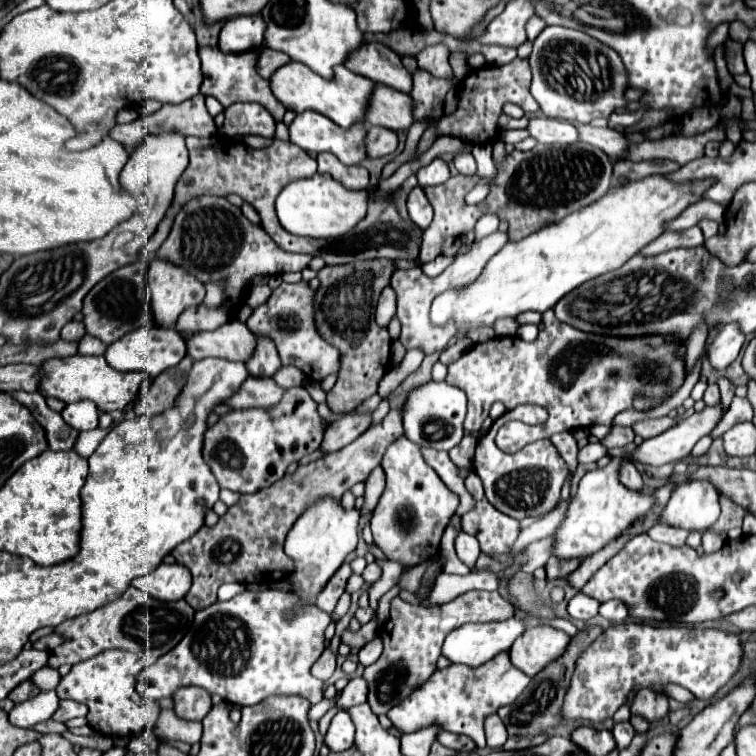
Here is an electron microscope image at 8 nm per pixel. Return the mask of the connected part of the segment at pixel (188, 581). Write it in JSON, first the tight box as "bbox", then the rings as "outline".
{"bbox":[132,563,192,601],"outline":[[[162,563],[152,573],[134,579],[132,585],[150,593],[160,601],[178,601],[188,593],[192,585],[192,575],[180,563],[174,565]]]}

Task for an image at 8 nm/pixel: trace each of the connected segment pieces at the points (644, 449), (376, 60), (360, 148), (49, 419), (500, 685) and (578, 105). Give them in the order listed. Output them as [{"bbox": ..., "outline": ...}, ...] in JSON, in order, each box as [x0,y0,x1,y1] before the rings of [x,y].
[{"bbox":[634,403,722,465],"outline":[[[722,403],[714,407],[704,407],[700,413],[694,413],[688,419],[678,421],[668,431],[642,441],[642,445],[636,447],[634,457],[650,459],[650,465],[664,465],[672,459],[682,459],[690,453],[690,449],[698,443],[700,437],[712,433],[712,429],[720,423],[722,415]]]},{"bbox":[346,43,412,93],"outline":[[[366,43],[350,55],[346,67],[362,77],[372,79],[374,83],[392,87],[402,93],[412,91],[412,75],[402,65],[400,57],[380,43]]]},{"bbox":[288,111,366,165],"outline":[[[304,111],[304,113],[296,115],[296,119],[288,127],[288,131],[290,131],[290,143],[298,145],[300,149],[310,153],[312,157],[316,157],[318,153],[330,151],[346,165],[358,165],[366,157],[366,149],[364,149],[366,125],[364,123],[356,123],[350,129],[342,129],[334,121],[330,121],[328,117],[324,117],[324,115],[316,113],[316,111]]]},{"bbox":[10,391,78,451],"outline":[[[14,391],[10,393],[20,405],[28,407],[32,417],[44,427],[46,431],[46,439],[48,439],[48,447],[56,449],[56,451],[68,451],[74,447],[78,431],[74,431],[74,427],[70,427],[60,413],[52,411],[46,405],[46,399],[40,397],[40,393],[24,393],[24,391]]]},{"bbox":[388,651,530,749],"outline":[[[508,651],[498,653],[488,663],[472,669],[466,665],[450,665],[448,669],[438,669],[418,691],[414,691],[406,701],[398,703],[388,711],[390,721],[404,733],[420,731],[430,725],[438,725],[452,733],[464,733],[474,739],[478,749],[486,747],[484,737],[484,717],[496,713],[500,707],[510,705],[518,695],[530,685],[530,677],[510,663]]]},{"bbox":[528,25,626,125],"outline":[[[560,25],[546,27],[534,39],[534,51],[528,61],[532,69],[530,91],[546,117],[578,125],[596,117],[610,117],[614,109],[626,105],[626,69],[618,53],[582,31]]]}]

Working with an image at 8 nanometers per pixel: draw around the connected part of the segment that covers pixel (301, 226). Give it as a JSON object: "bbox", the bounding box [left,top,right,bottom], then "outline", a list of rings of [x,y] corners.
{"bbox":[276,175,368,237],"outline":[[[312,175],[288,183],[276,199],[276,213],[286,231],[302,237],[340,237],[348,233],[364,215],[368,207],[368,191],[348,191],[330,175]]]}

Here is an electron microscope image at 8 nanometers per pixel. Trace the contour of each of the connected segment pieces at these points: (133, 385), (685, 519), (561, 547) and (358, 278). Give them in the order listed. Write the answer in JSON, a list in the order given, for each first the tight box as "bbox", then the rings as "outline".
[{"bbox":[40,355,146,413],"outline":[[[74,355],[68,359],[50,359],[42,365],[44,369],[44,379],[42,379],[42,389],[40,393],[44,397],[56,397],[64,403],[76,403],[82,399],[90,399],[98,405],[100,411],[114,413],[122,411],[126,405],[130,405],[146,381],[146,375],[142,371],[132,371],[132,373],[120,373],[112,369],[104,357],[84,357],[84,355]]]},{"bbox":[662,477,720,531],"outline":[[[682,477],[674,481],[670,501],[662,513],[662,519],[670,527],[682,527],[690,531],[708,529],[720,515],[720,493],[706,479]]]},{"bbox":[552,459,654,561],"outline":[[[614,459],[604,469],[594,469],[582,477],[560,527],[552,535],[554,539],[552,557],[584,561],[586,557],[606,547],[606,543],[612,543],[612,539],[618,539],[624,531],[634,527],[634,523],[646,519],[646,515],[652,509],[654,503],[650,501],[642,503],[638,499],[624,499],[624,487],[620,487],[620,481],[616,477],[616,459]]]},{"bbox":[314,259,396,413],"outline":[[[392,259],[356,261],[354,267],[324,267],[318,271],[320,287],[314,295],[314,321],[324,341],[340,351],[340,371],[336,385],[328,391],[328,407],[334,413],[354,411],[364,399],[378,393],[378,383],[390,367],[390,333],[378,327],[374,307],[382,289],[396,271]]]}]

